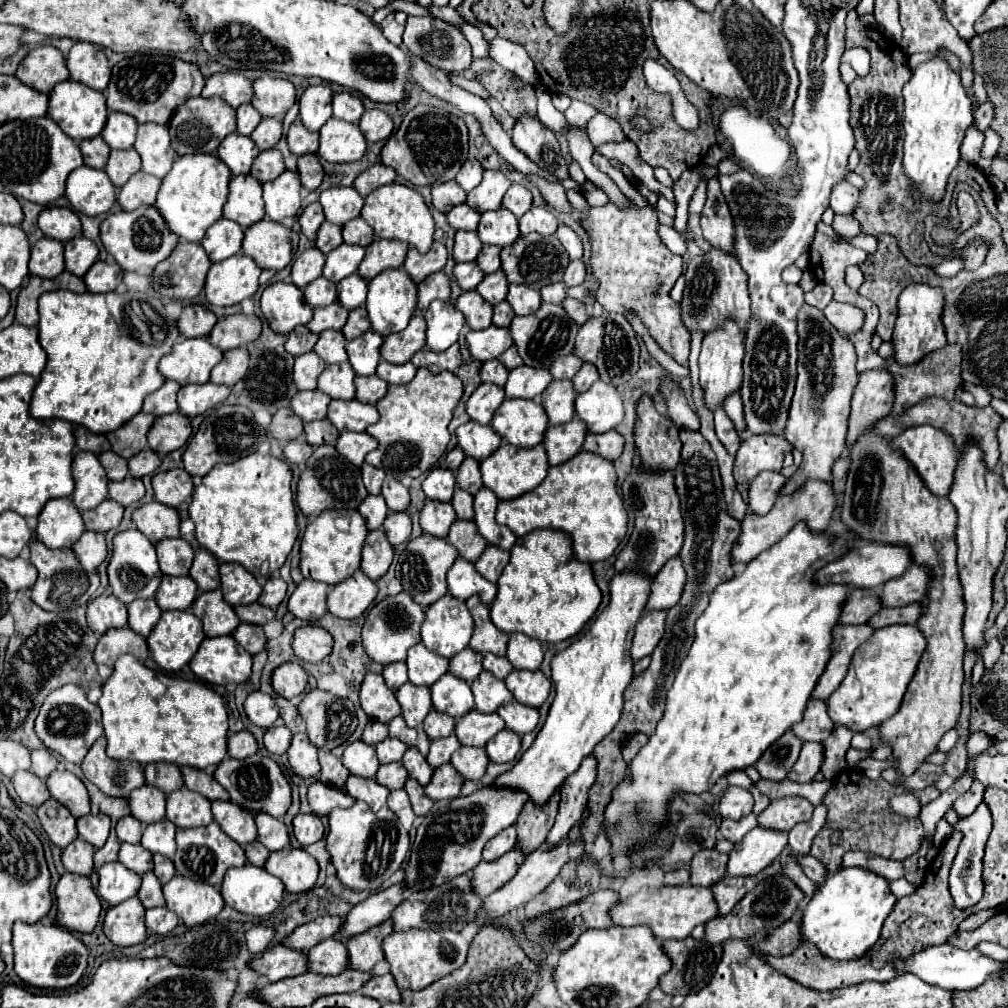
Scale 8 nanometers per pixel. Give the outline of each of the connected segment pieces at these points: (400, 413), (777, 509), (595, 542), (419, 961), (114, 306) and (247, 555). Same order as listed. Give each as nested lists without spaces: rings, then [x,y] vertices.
[[[418,368],[416,376],[402,386],[388,386],[382,400],[376,402],[380,420],[366,432],[378,440],[378,448],[366,456],[366,462],[382,468],[388,480],[418,478],[430,472],[450,442],[448,422],[452,410],[462,396],[462,382],[452,372],[430,374],[426,368]]]
[[[808,480],[804,486],[800,486],[798,490],[794,490],[792,494],[784,494],[784,496],[778,496],[776,504],[772,506],[772,510],[764,516],[758,516],[758,514],[748,514],[744,520],[742,520],[742,536],[736,540],[734,548],[732,548],[732,562],[750,562],[752,558],[756,558],[756,554],[768,550],[770,546],[774,546],[780,538],[784,538],[792,526],[800,520],[806,520],[806,524],[820,532],[820,530],[826,530],[830,520],[832,520],[832,514],[834,510],[840,506],[840,492],[834,490],[832,482],[824,482],[824,480]]]
[[[578,452],[568,462],[550,466],[548,476],[534,490],[510,502],[498,502],[496,522],[508,526],[516,536],[526,536],[538,528],[566,532],[572,538],[574,556],[580,562],[592,564],[612,556],[626,534],[628,516],[616,492],[616,472],[612,462],[598,454]]]
[[[477,919],[470,922],[464,930],[452,932],[452,930],[406,930],[406,932],[392,932],[390,936],[384,938],[384,958],[390,962],[390,972],[396,978],[396,984],[406,990],[422,990],[430,986],[432,982],[444,978],[446,974],[454,972],[466,962],[469,946],[477,934],[482,920]]]
[[[56,290],[38,298],[38,314],[40,346],[46,350],[48,362],[28,408],[34,418],[62,418],[86,426],[94,434],[108,434],[134,418],[142,408],[142,400],[162,386],[164,378],[158,372],[158,362],[172,350],[172,344],[178,338],[178,328],[176,322],[168,318],[158,296],[142,292],[74,294],[68,290]]]
[[[250,454],[234,464],[214,466],[194,490],[188,506],[188,514],[196,524],[198,544],[220,562],[238,562],[256,580],[266,582],[282,568],[298,538],[290,482],[290,466],[274,456]]]

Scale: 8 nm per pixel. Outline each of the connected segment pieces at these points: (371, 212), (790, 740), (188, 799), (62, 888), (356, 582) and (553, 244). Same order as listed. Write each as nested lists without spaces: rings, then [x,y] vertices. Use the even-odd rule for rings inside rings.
[[[386,184],[374,190],[372,194],[366,196],[364,208],[362,208],[362,218],[372,226],[374,238],[386,238],[386,240],[400,240],[408,242],[414,246],[418,252],[426,252],[432,246],[432,236],[434,236],[434,220],[432,214],[424,202],[424,198],[412,190],[410,186],[404,184]]]
[[[788,730],[786,734],[782,734],[782,738],[778,738],[778,742],[774,742],[774,746],[770,746],[762,754],[762,758],[754,764],[754,768],[766,780],[784,780],[788,770],[796,762],[800,748],[802,748],[802,740],[798,740],[798,736],[794,736]]]
[[[180,788],[168,794],[166,800],[166,818],[177,828],[200,828],[212,822],[210,802],[208,798],[200,796],[198,792]]]
[[[70,872],[62,874],[54,894],[58,906],[58,926],[82,934],[94,930],[100,916],[100,900],[86,876],[76,876]]]
[[[358,570],[354,576],[346,578],[330,590],[328,612],[346,620],[358,618],[376,598],[376,592],[376,584],[364,572]]]
[[[528,234],[520,236],[512,246],[502,248],[500,254],[502,260],[502,270],[506,274],[506,280],[510,284],[524,284],[534,290],[540,290],[546,284],[562,282],[562,274],[568,266],[568,254],[562,250],[562,244],[558,242],[556,236],[540,236],[540,234]]]

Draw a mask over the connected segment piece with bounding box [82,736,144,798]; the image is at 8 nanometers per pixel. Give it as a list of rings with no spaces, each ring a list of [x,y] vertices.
[[[98,738],[82,762],[84,776],[108,796],[124,796],[144,784],[144,766],[106,756],[106,738]]]

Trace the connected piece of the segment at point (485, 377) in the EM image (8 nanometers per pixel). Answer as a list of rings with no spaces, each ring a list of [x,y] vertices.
[[[488,360],[480,368],[480,378],[482,378],[482,382],[492,382],[496,386],[504,386],[506,378],[508,378],[508,370],[498,360]]]

